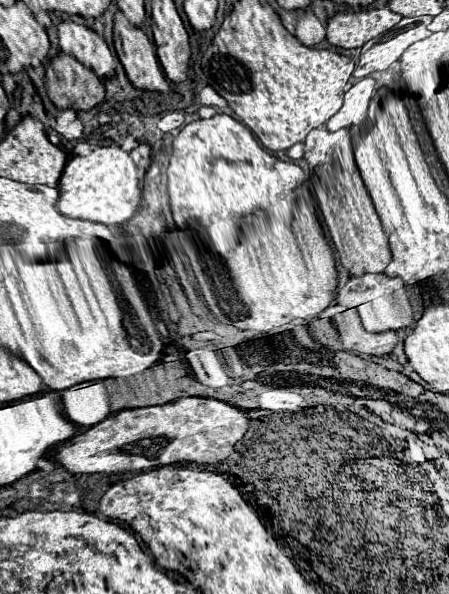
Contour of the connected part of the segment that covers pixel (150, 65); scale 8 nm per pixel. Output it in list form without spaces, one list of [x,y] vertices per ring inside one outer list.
[[[122,11],[114,15],[114,49],[134,87],[160,93],[170,89],[170,83],[158,63],[154,45],[142,29],[134,27],[126,15],[122,15]]]

